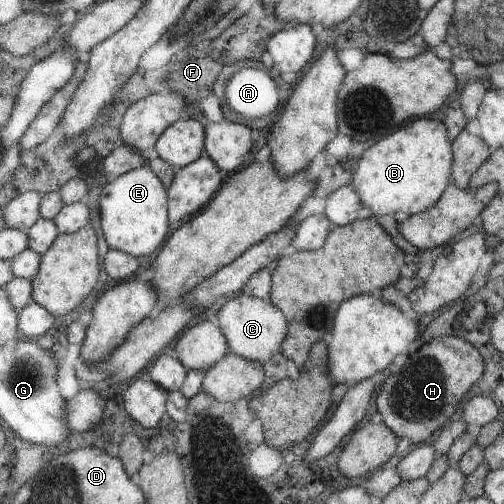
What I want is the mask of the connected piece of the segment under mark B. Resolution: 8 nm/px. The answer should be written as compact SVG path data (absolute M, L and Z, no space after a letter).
M427 117L410 119L391 134L374 140L359 157L349 186L372 216L404 213L407 217L432 207L450 183L452 154L445 126Z

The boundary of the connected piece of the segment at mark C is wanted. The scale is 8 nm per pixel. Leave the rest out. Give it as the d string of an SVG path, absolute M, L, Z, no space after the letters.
M267 267L251 274L241 287L242 293L231 300L228 299L215 314L217 328L225 337L228 352L259 364L267 362L279 350L279 345L287 334L285 317L268 299L271 274L272 271Z

